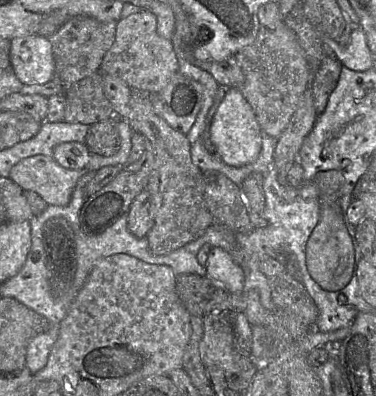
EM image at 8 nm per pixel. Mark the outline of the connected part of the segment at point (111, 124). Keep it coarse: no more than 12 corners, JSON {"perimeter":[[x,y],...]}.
{"perimeter":[[115,116],[90,126],[84,143],[91,154],[109,157],[122,139]]}

